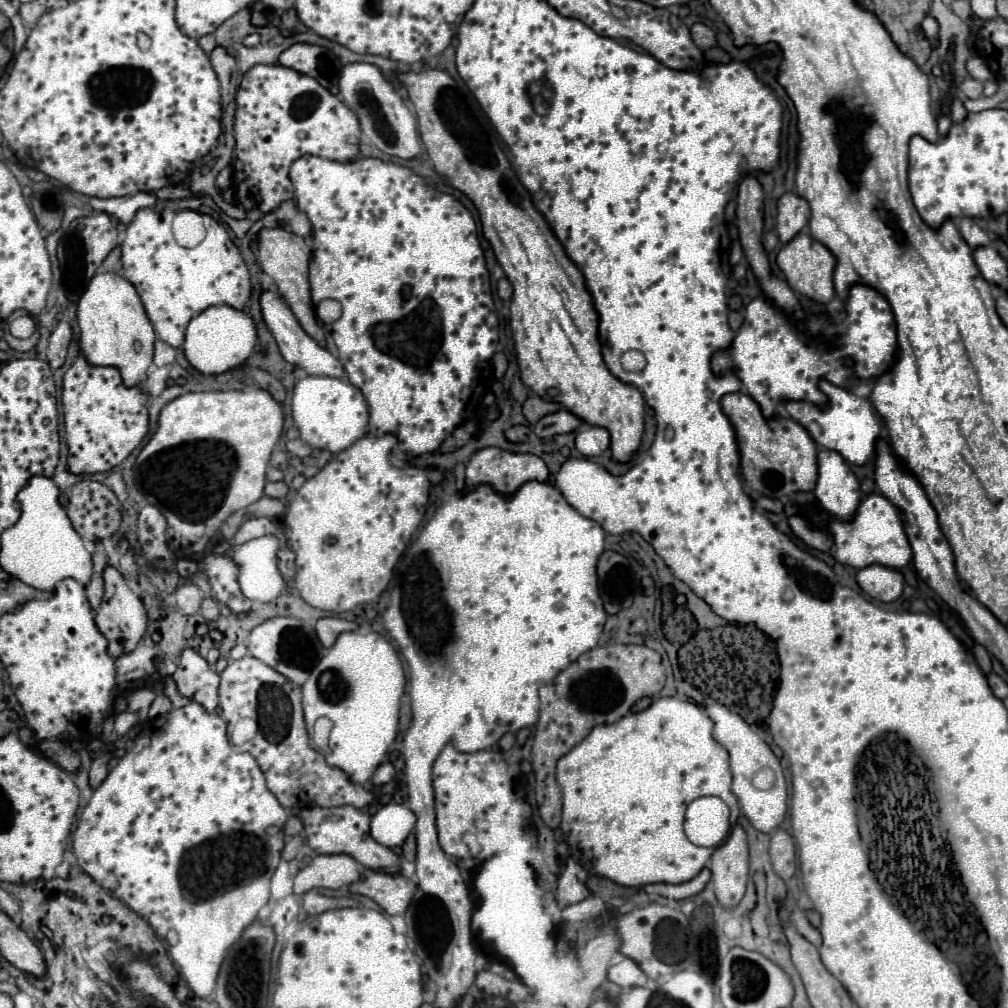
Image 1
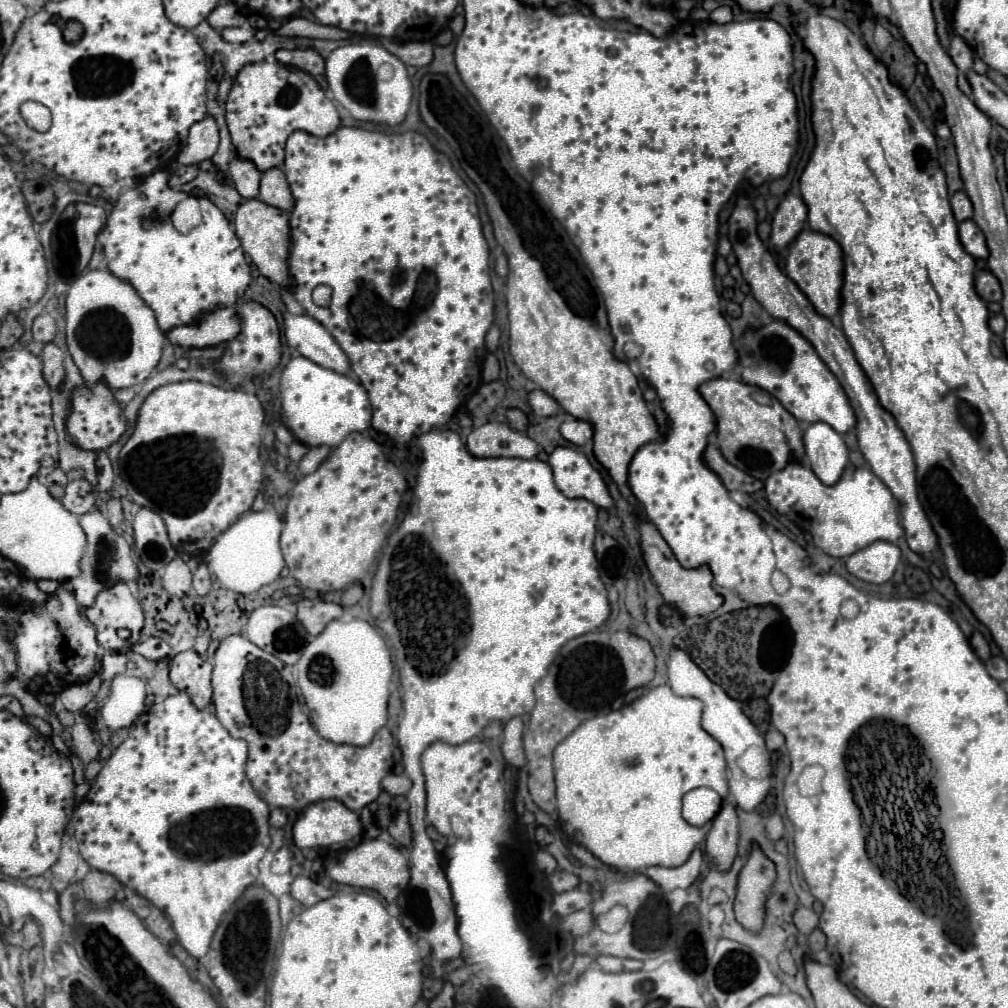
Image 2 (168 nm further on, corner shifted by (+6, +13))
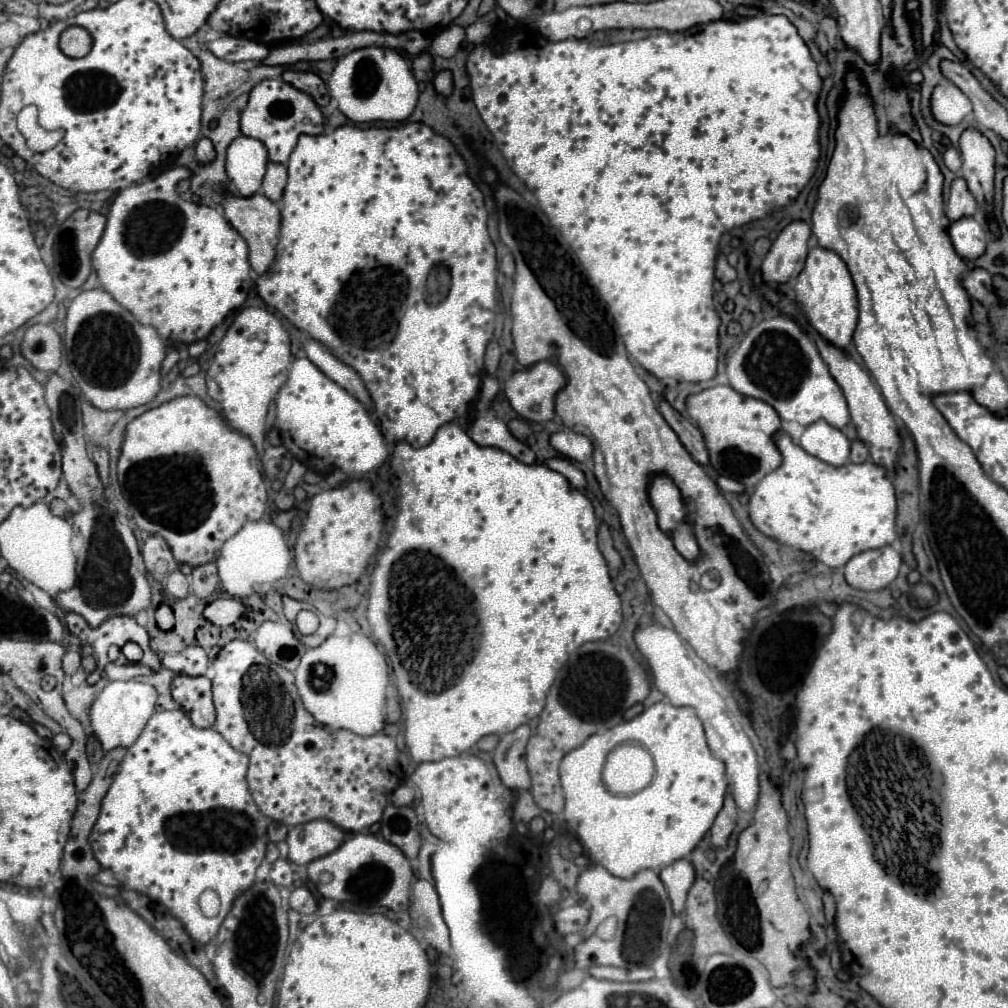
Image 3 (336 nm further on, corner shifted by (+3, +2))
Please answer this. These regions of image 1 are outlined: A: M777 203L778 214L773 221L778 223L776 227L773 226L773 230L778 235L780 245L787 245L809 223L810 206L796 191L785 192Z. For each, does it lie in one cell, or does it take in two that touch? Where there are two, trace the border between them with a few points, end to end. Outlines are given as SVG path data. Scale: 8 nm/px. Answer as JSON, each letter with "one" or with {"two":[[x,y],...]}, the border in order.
{"A":"one"}

